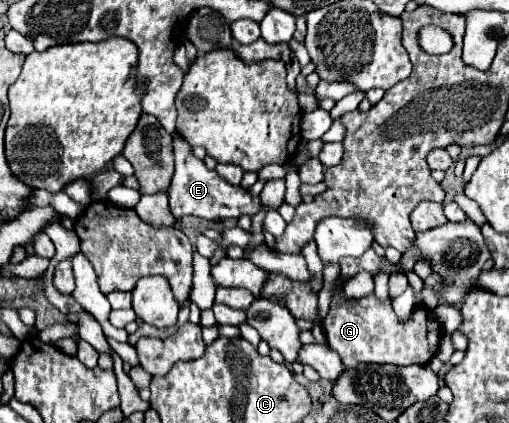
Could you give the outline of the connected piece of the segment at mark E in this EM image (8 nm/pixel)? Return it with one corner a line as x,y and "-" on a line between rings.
173,134
175,146
175,174
169,186
171,214
181,216
201,216
201,218
239,218
241,214
255,214
261,208
259,196
251,196
241,186
227,184
215,170
207,170
203,160
197,160
191,154
191,146
179,136

